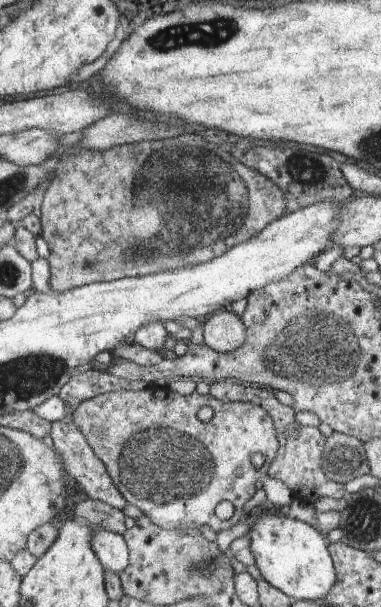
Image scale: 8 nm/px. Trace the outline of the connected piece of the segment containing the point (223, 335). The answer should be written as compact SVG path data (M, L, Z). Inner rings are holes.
M230 309L211 315L204 325L206 345L219 353L234 352L247 341L248 329L242 318Z

